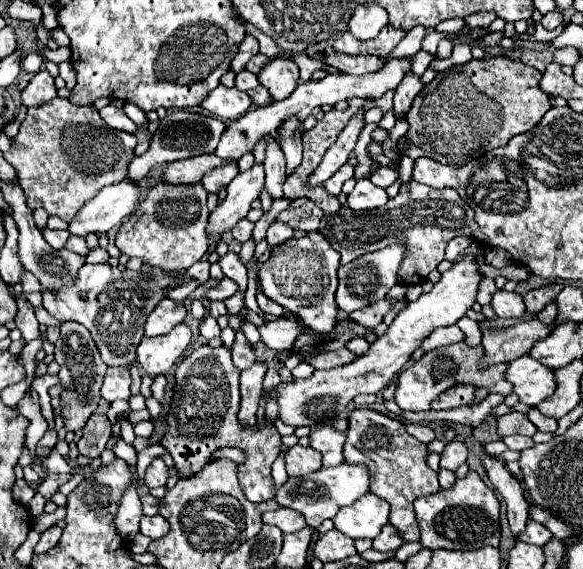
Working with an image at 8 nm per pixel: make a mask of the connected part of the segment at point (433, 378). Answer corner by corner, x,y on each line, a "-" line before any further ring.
466,341
448,345
448,347
438,347
432,351
426,351
418,361
414,361
408,369
404,369
398,377
398,385
396,385
396,397
394,401
398,403
398,407
402,411
426,411
430,409
430,403
444,393
446,389
454,387
454,385
472,385
472,387
484,387
490,393
500,393
502,397
512,393
510,383
506,383
504,377
504,369
508,367
508,363
498,363
492,367
480,367
484,359
484,347
470,347
466,345

